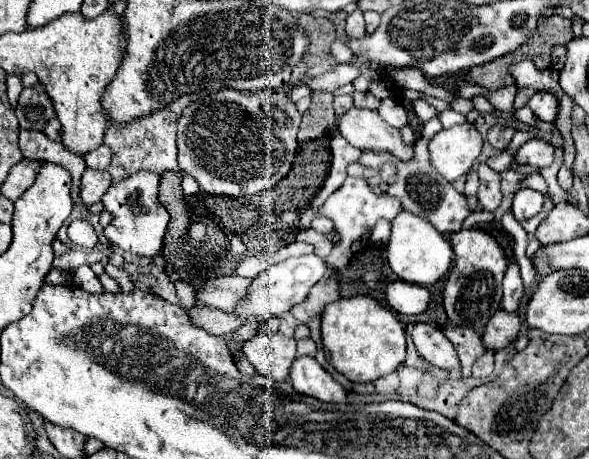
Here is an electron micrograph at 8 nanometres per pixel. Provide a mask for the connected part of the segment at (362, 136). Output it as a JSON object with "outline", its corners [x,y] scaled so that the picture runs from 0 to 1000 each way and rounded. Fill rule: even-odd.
{"outline":[[[594,233],[570,259],[570,277],[577,294],[584,294],[584,303],[608,325],[662,329],[683,351],[699,346],[699,320],[683,312],[679,285],[649,264],[642,242]]]}

